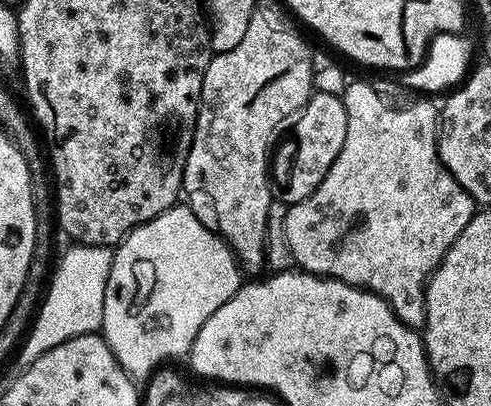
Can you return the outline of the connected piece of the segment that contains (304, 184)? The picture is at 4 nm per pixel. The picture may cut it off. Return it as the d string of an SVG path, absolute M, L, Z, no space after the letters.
M316 91L308 100L305 107L300 108L295 116L296 123L296 148L292 151L292 168L288 171L288 179L284 179L274 187L274 195L284 205L301 203L306 197L322 185L322 177L330 173L330 165L342 153L342 145L346 142L346 105L343 98L330 93Z

